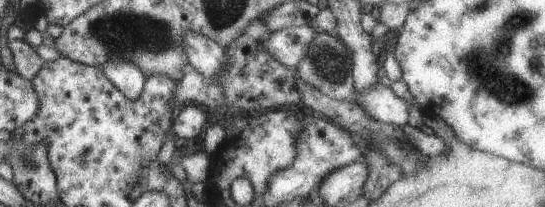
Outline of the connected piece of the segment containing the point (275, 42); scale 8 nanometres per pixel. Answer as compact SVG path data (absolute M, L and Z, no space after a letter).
M309 26L281 28L272 33L262 46L285 67L294 68L306 57L317 29Z

